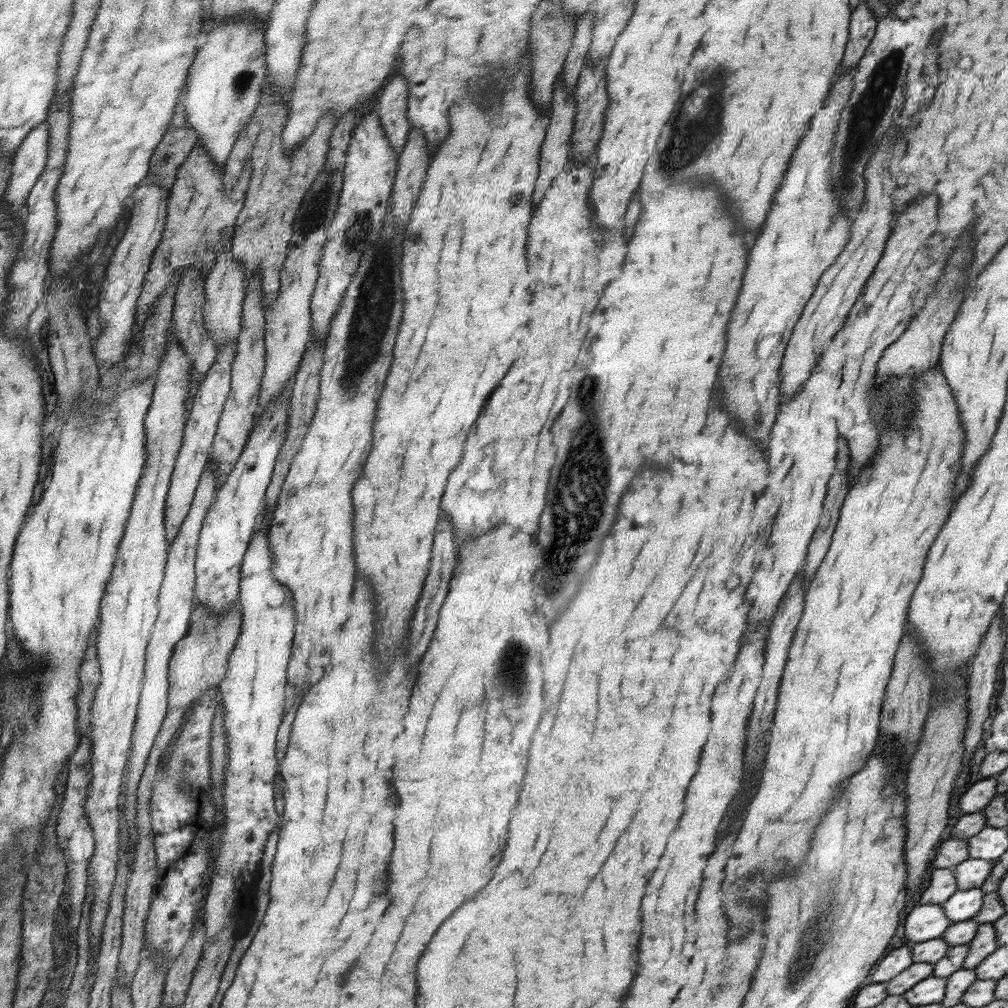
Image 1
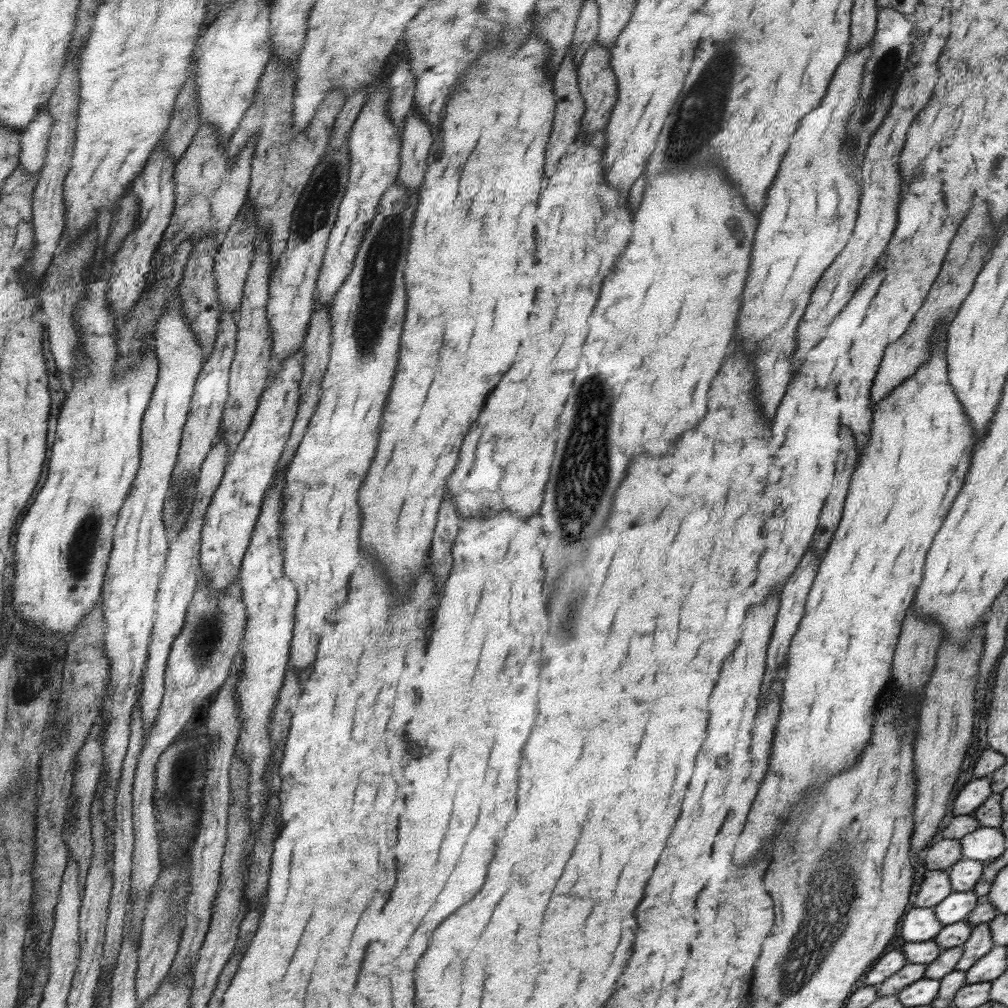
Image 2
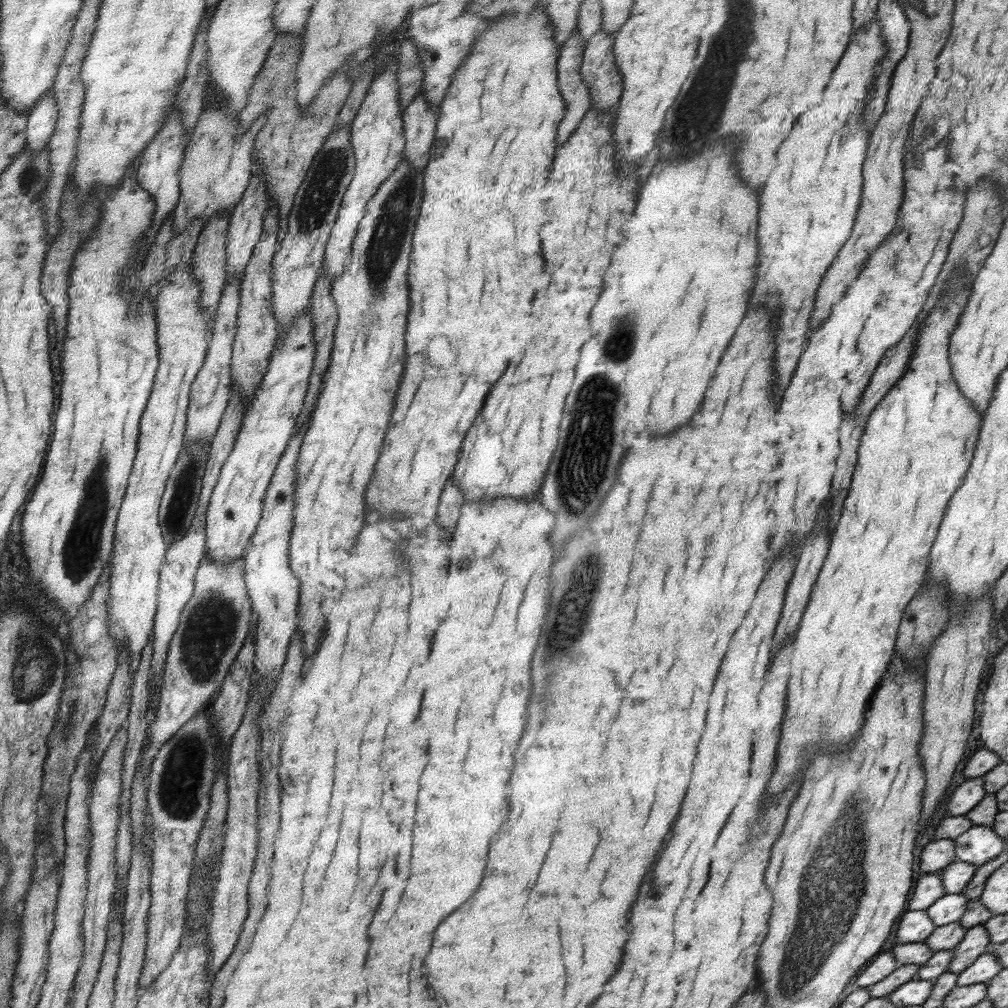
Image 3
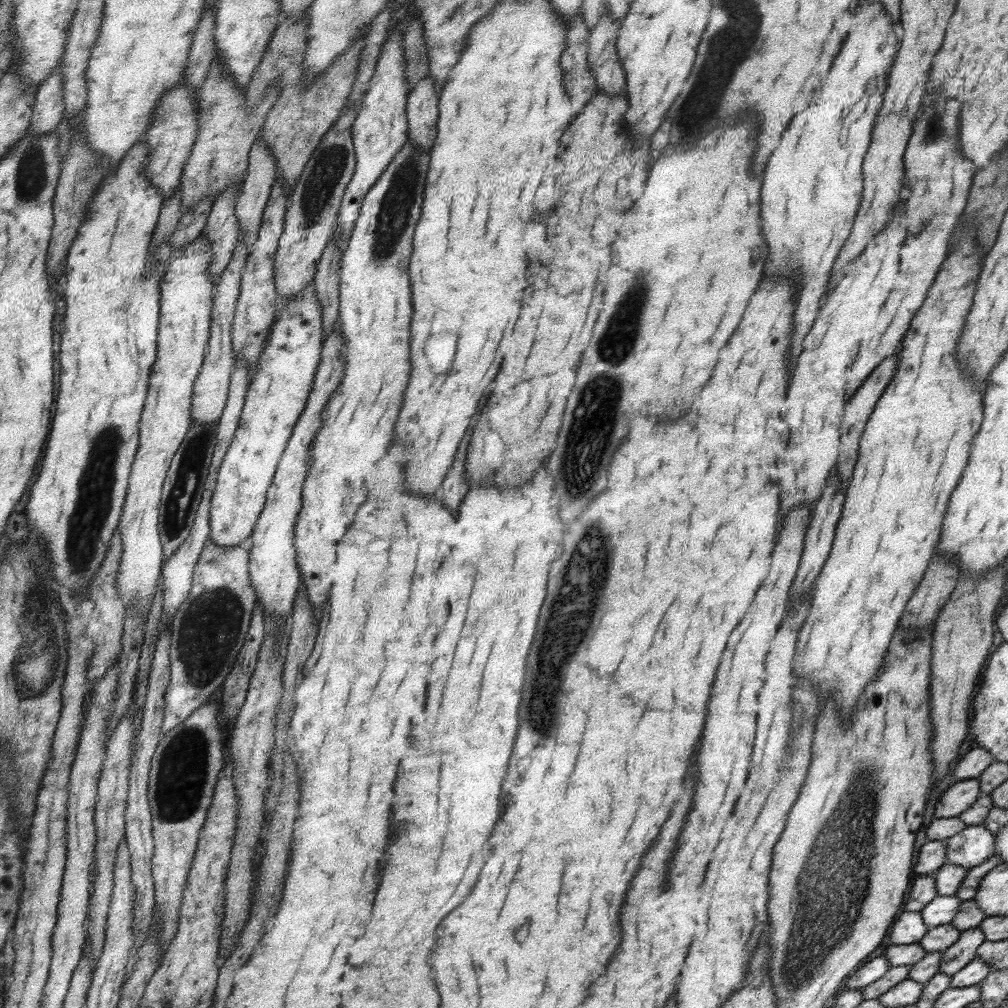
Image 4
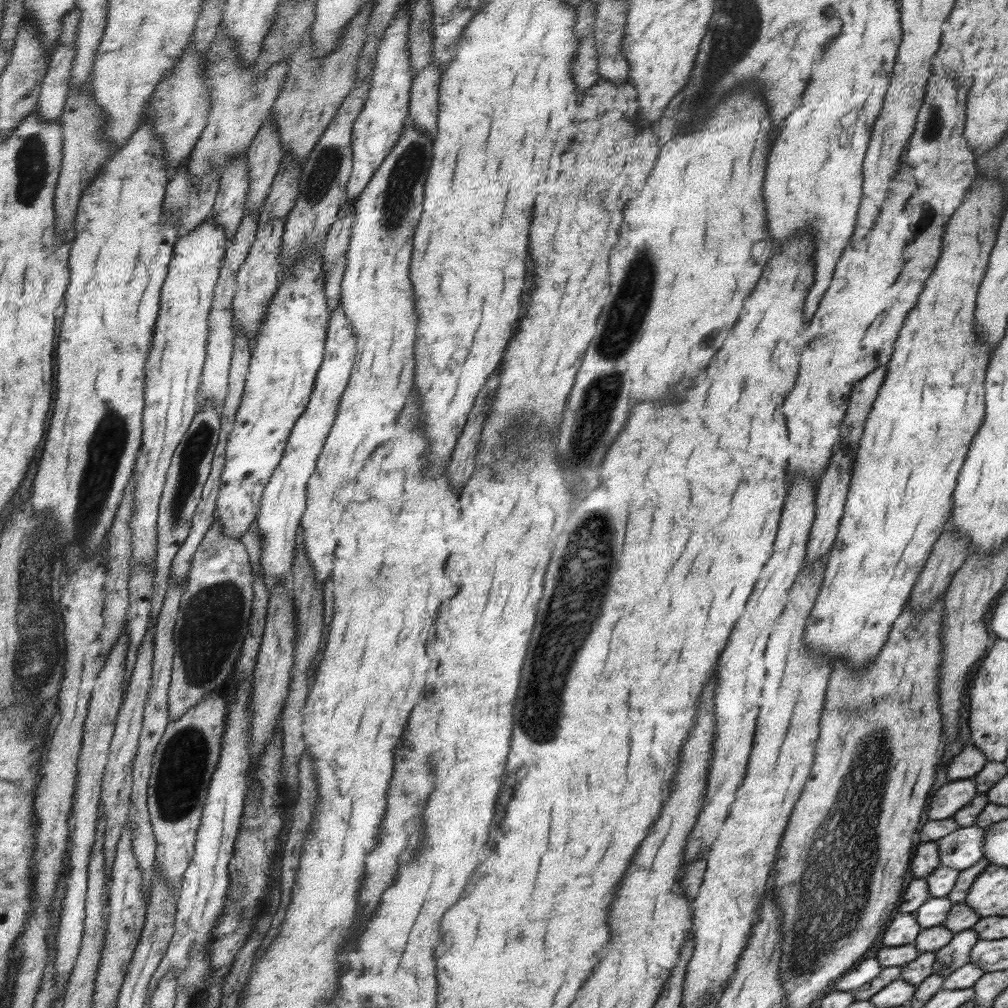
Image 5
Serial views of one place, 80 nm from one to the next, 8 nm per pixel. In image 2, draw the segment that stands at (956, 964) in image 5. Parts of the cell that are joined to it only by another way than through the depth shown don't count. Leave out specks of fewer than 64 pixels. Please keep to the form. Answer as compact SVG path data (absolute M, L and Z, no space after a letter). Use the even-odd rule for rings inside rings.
M988 923L973 926L968 940L962 945L964 952L955 966L955 970L967 971L978 960L986 956L995 946Z

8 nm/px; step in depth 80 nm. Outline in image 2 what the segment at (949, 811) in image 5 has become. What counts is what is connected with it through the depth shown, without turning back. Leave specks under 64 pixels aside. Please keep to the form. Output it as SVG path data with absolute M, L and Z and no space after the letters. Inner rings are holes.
M988 776L967 783L952 804L953 815L968 815L980 808L992 794L991 780Z

